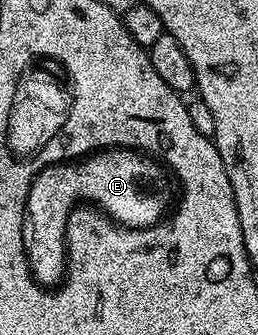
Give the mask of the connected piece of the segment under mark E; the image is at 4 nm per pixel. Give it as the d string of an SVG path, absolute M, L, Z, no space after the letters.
M106 148L77 161L40 167L25 196L21 233L29 271L34 278L44 279L45 254L66 249L65 229L79 204L100 210L119 226L144 228L158 225L170 213L174 202L175 182L170 171L156 157L132 148Z

